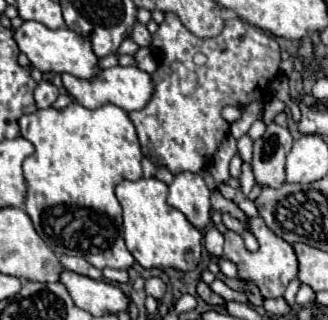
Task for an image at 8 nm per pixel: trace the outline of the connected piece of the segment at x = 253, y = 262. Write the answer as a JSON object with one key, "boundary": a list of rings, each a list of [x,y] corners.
{"boundary":[[[252,218],[250,226],[252,226],[252,234],[260,242],[260,250],[254,252],[254,254],[248,252],[240,234],[228,230],[224,234],[224,238],[226,238],[224,258],[232,260],[238,266],[238,272],[240,272],[242,280],[254,280],[264,298],[278,298],[278,296],[284,294],[288,282],[292,278],[296,278],[296,274],[298,274],[298,260],[296,260],[296,254],[294,254],[294,246],[288,244],[286,240],[278,238],[274,232],[270,232],[270,228],[266,226],[266,222],[262,218]]]}

